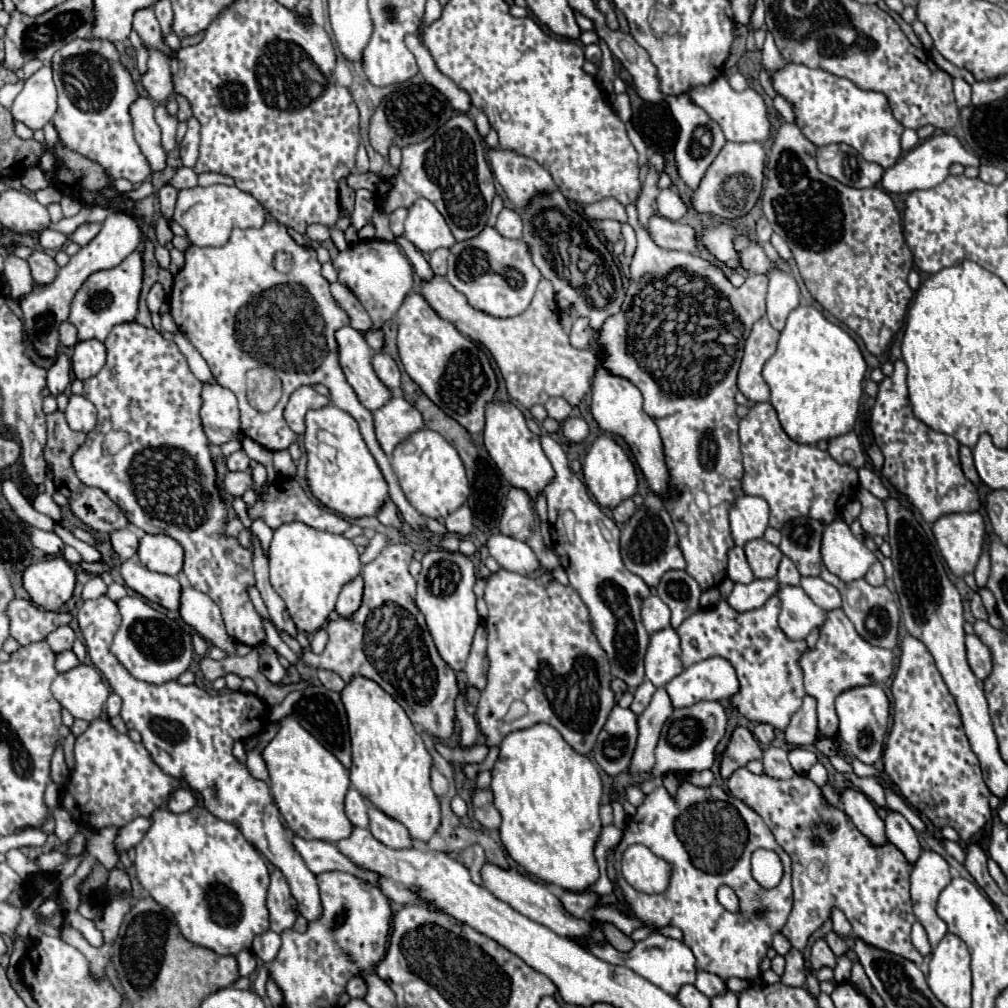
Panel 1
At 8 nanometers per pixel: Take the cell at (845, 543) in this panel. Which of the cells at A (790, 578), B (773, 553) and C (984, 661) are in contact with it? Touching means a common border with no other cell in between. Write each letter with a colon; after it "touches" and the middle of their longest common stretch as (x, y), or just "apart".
A: apart
B: apart
C: apart

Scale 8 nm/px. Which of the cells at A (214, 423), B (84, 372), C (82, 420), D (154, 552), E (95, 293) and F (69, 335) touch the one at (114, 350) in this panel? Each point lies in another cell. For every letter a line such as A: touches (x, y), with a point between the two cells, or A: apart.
A: touches (200, 417)
B: touches (103, 366)
C: touches (95, 409)
D: touches (173, 539)
E: touches (117, 325)
F: apart

